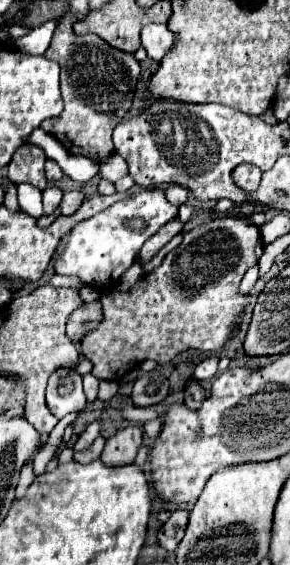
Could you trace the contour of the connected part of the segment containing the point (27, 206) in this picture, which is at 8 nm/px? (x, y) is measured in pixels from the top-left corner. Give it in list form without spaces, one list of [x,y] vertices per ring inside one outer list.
[[[21,183],[17,185],[17,196],[22,211],[34,218],[43,216],[42,191],[30,184]]]

